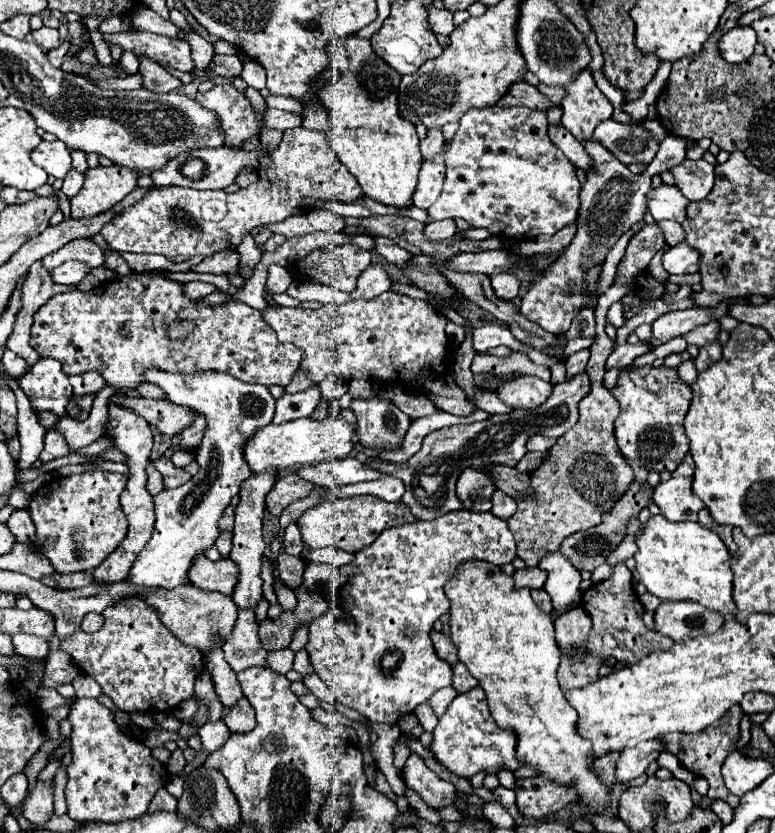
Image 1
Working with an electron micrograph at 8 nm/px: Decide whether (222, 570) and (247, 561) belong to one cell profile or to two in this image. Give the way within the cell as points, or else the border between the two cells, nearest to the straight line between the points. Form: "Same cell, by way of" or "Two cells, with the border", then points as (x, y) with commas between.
Two cells, with the border (228, 558), (232, 560), (232, 562), (235, 562), (237, 564), (237, 567), (239, 568), (238, 585), (236, 586), (234, 593), (230, 594)

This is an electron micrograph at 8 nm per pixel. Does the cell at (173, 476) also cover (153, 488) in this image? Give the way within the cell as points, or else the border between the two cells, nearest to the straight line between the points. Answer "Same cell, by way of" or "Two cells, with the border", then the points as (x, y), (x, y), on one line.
Two cells, with the border (154, 462), (156, 470), (158, 470), (158, 472), (160, 472), (160, 474), (162, 475), (163, 487), (165, 489)

